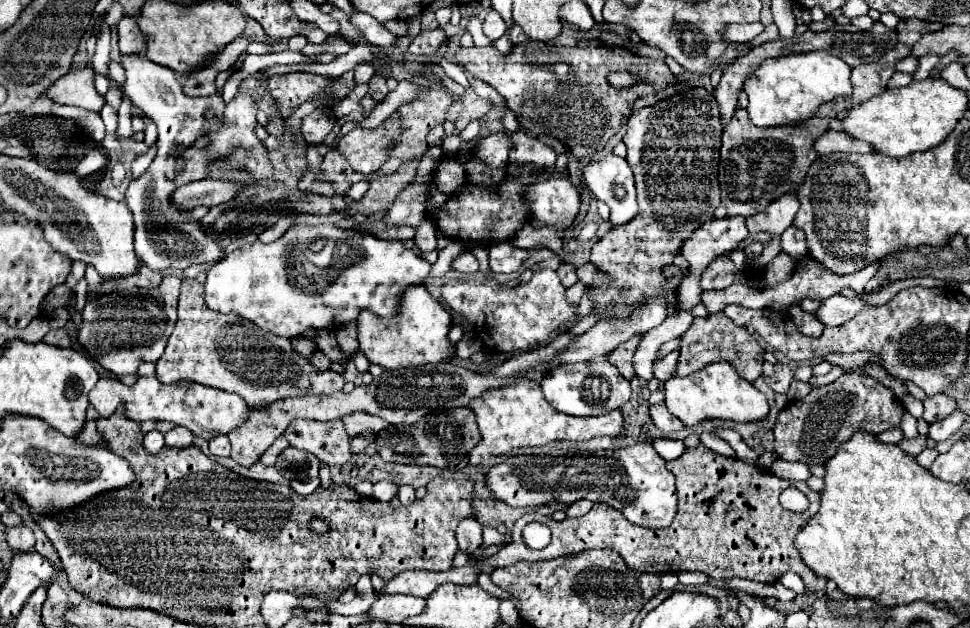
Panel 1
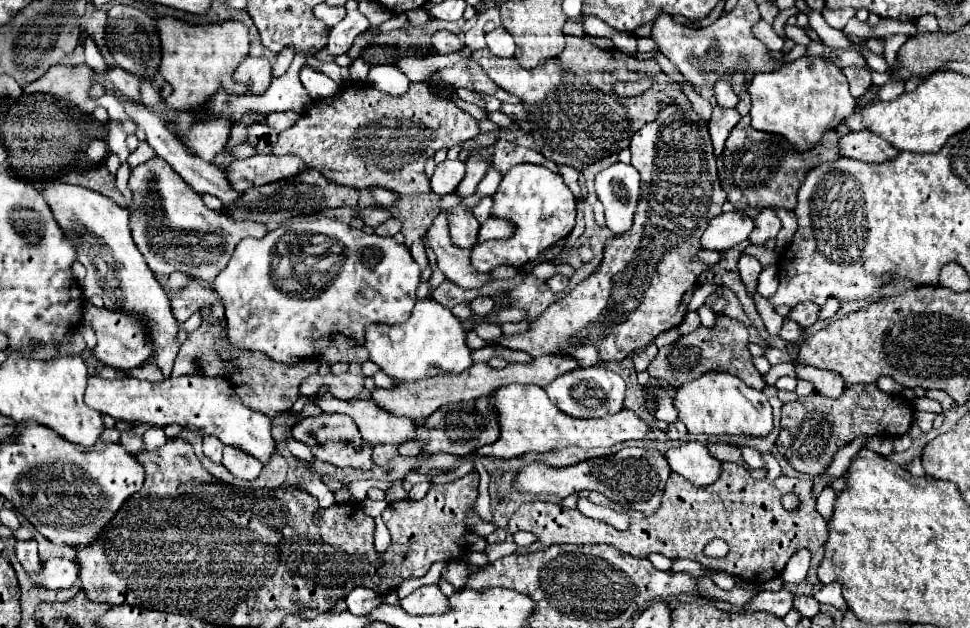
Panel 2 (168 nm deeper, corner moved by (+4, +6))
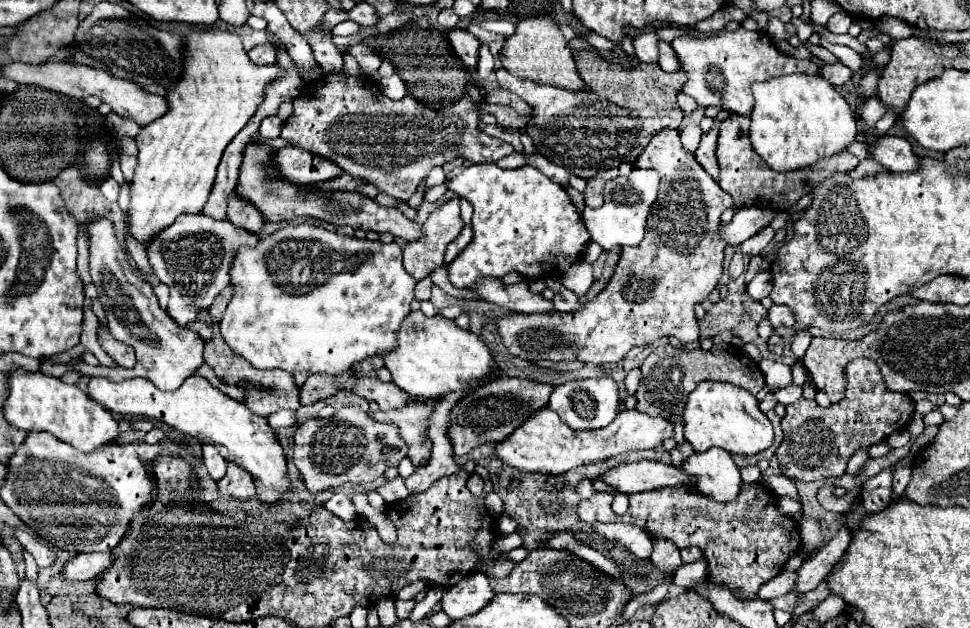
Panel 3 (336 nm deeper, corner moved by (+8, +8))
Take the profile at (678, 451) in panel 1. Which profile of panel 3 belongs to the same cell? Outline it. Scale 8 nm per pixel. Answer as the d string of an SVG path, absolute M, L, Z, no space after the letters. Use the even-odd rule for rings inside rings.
M712 447L706 453L692 453L682 469L696 477L696 489L714 501L734 501L740 493L740 471L724 449Z

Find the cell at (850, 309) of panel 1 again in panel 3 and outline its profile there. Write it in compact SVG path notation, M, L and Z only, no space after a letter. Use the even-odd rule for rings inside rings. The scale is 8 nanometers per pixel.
M772 305L772 309L768 311L768 319L770 319L770 325L776 329L776 327L792 327L794 325L794 315L788 307L784 305Z

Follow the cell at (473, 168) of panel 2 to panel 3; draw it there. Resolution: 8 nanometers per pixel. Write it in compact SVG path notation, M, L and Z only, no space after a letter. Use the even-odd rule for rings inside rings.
M458 199L436 207L422 227L424 237L420 241L406 243L404 247L404 269L414 279L424 279L434 267L442 265L446 245L462 231L464 223L460 219Z

